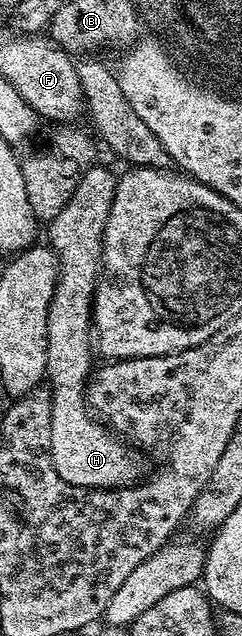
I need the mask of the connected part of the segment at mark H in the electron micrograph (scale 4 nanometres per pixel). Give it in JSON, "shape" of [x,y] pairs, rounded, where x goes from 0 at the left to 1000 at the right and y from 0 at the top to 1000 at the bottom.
{"shape":[[[380,261],[347,270],[335,286],[318,286],[318,299],[302,299],[302,311],[202,347],[211,379],[202,388],[227,398],[244,414],[244,429],[227,439],[219,469],[202,475],[194,495],[194,590],[211,619],[211,725],[236,745],[269,758],[339,767],[512,767],[554,764],[595,753],[591,730],[554,703],[529,701],[475,679],[446,676],[384,653],[364,637],[351,612],[384,585],[376,553],[384,560],[384,505],[376,478],[393,473],[393,448],[409,445],[426,412],[426,369],[434,349],[450,343],[450,330],[467,324],[479,272],[442,264]]]}

